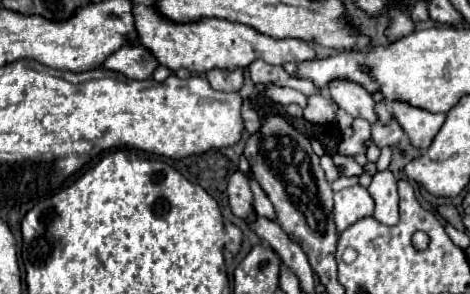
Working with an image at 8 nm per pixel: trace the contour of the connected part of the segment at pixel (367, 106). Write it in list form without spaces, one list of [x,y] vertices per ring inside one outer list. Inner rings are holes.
[[[331,81],[329,83],[329,93],[337,101],[341,109],[345,109],[353,117],[361,117],[369,123],[377,121],[375,113],[375,99],[357,83],[351,81]]]

